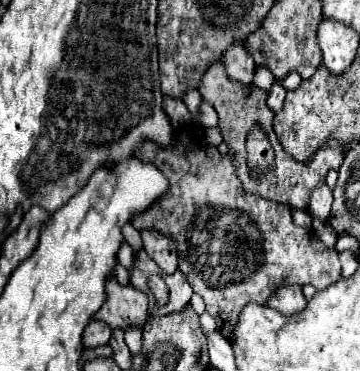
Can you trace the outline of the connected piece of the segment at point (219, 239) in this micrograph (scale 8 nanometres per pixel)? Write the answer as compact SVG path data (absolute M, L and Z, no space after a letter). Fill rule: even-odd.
M192 123L182 125L174 131L174 139L168 147L158 147L156 143L146 141L132 155L144 163L154 163L170 181L170 189L144 213L134 215L130 223L138 231L142 227L154 227L162 235L168 233L168 237L176 243L180 271L186 275L194 293L202 295L206 313L216 317L218 331L226 339L230 339L232 335L240 309L246 303L266 303L278 285L310 283L316 289L326 289L340 279L338 253L322 245L322 241L314 233L308 233L306 229L294 225L288 205L280 205L276 201L244 191L240 179L236 177L234 165L230 165L230 157L222 155L214 145L206 141L202 127Z

